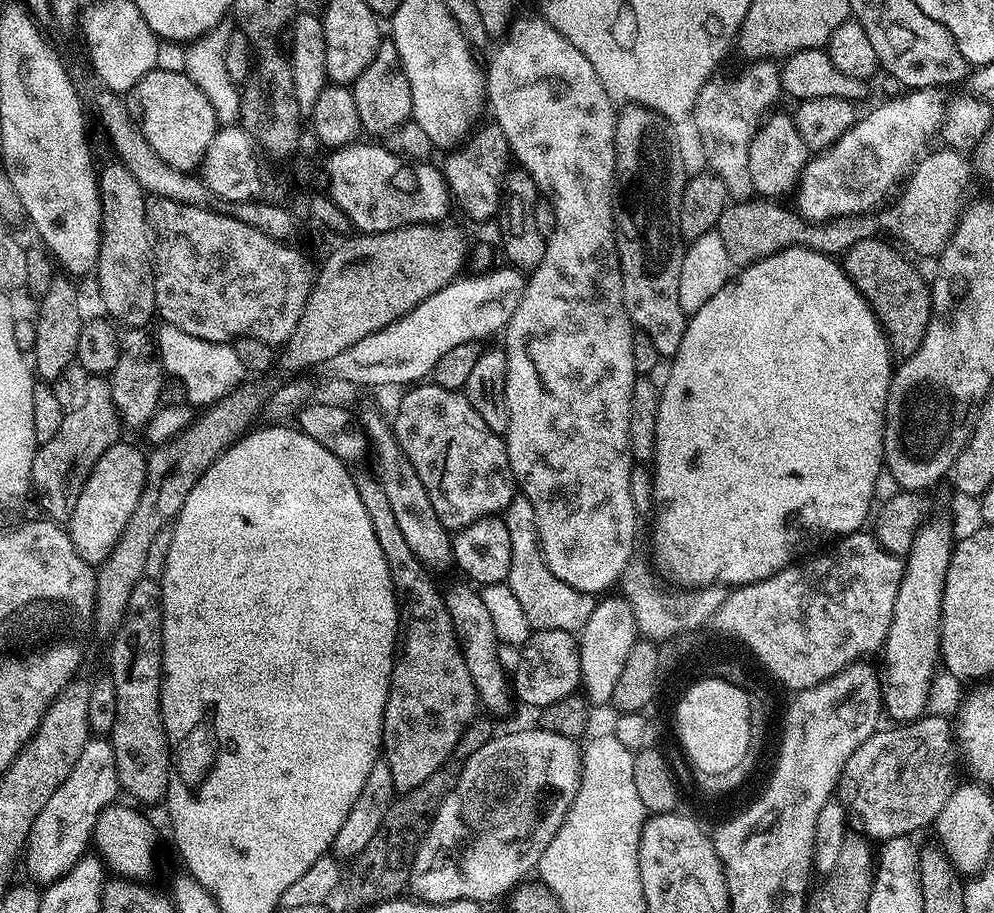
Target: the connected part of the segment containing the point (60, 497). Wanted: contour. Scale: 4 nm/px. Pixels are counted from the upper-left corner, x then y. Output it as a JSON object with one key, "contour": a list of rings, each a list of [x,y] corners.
{"contour":[[[93,374],[87,379],[77,390],[72,404],[70,400],[67,405],[58,434],[37,447],[32,463],[31,483],[40,487],[43,515],[57,522],[66,522],[74,514],[78,494],[82,494],[82,486],[86,486],[86,478],[90,478],[98,458],[121,439],[122,419],[111,396],[109,381],[103,375]]]}

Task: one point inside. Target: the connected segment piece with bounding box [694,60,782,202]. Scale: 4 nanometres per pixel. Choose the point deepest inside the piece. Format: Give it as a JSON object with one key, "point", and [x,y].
{"point":[727,116]}

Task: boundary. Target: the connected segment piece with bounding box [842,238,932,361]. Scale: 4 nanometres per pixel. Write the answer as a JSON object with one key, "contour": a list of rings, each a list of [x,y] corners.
{"contour":[[[881,238],[854,242],[842,253],[842,267],[852,285],[860,292],[862,298],[872,308],[880,329],[884,332],[888,350],[897,361],[910,358],[922,346],[922,338],[926,334],[926,326],[932,317],[932,293],[926,280],[920,277],[920,272],[906,260],[896,249],[891,248]]]}

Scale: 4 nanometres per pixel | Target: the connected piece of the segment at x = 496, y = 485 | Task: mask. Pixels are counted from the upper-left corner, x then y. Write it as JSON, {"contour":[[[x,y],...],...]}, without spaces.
{"contour":[[[420,382],[404,392],[401,406],[390,427],[396,433],[396,441],[402,446],[406,458],[410,458],[410,466],[418,470],[418,478],[422,478],[422,486],[426,486],[426,494],[430,494],[430,503],[434,506],[434,514],[442,518],[442,526],[449,530],[459,530],[470,526],[478,518],[503,513],[518,489],[512,479],[508,448],[504,444],[501,433],[490,430],[486,422],[478,415],[478,410],[470,406],[463,391],[446,389],[435,382]]]}

